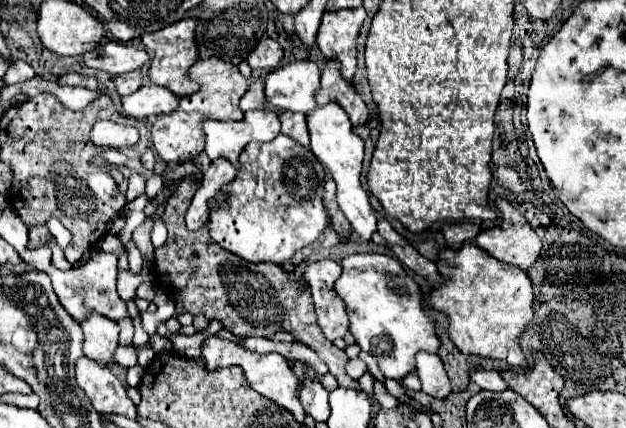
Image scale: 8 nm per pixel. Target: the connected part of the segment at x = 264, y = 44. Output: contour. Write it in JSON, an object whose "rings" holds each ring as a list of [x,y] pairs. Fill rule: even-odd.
{"rings":[[[264,37],[256,45],[256,49],[250,53],[248,63],[250,63],[252,69],[268,69],[268,71],[272,71],[272,69],[278,69],[282,57],[284,57],[282,47],[274,39]]]}

